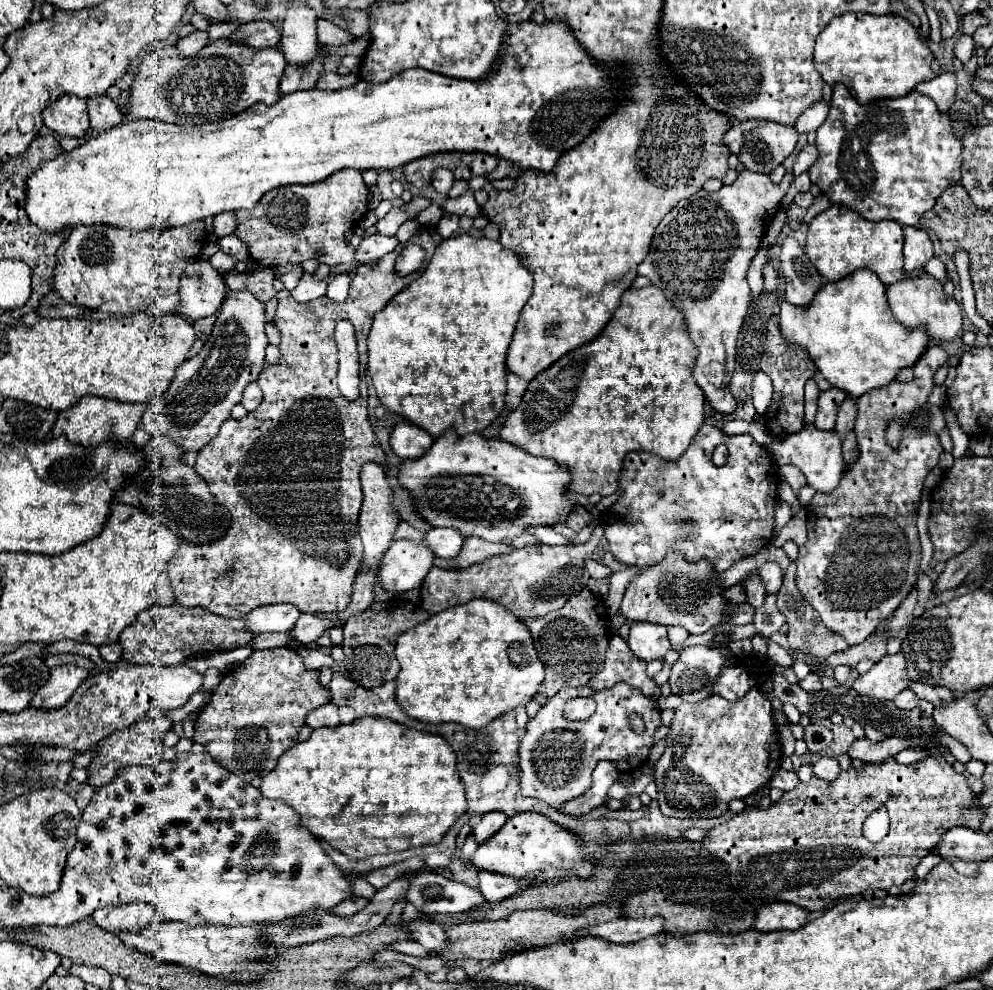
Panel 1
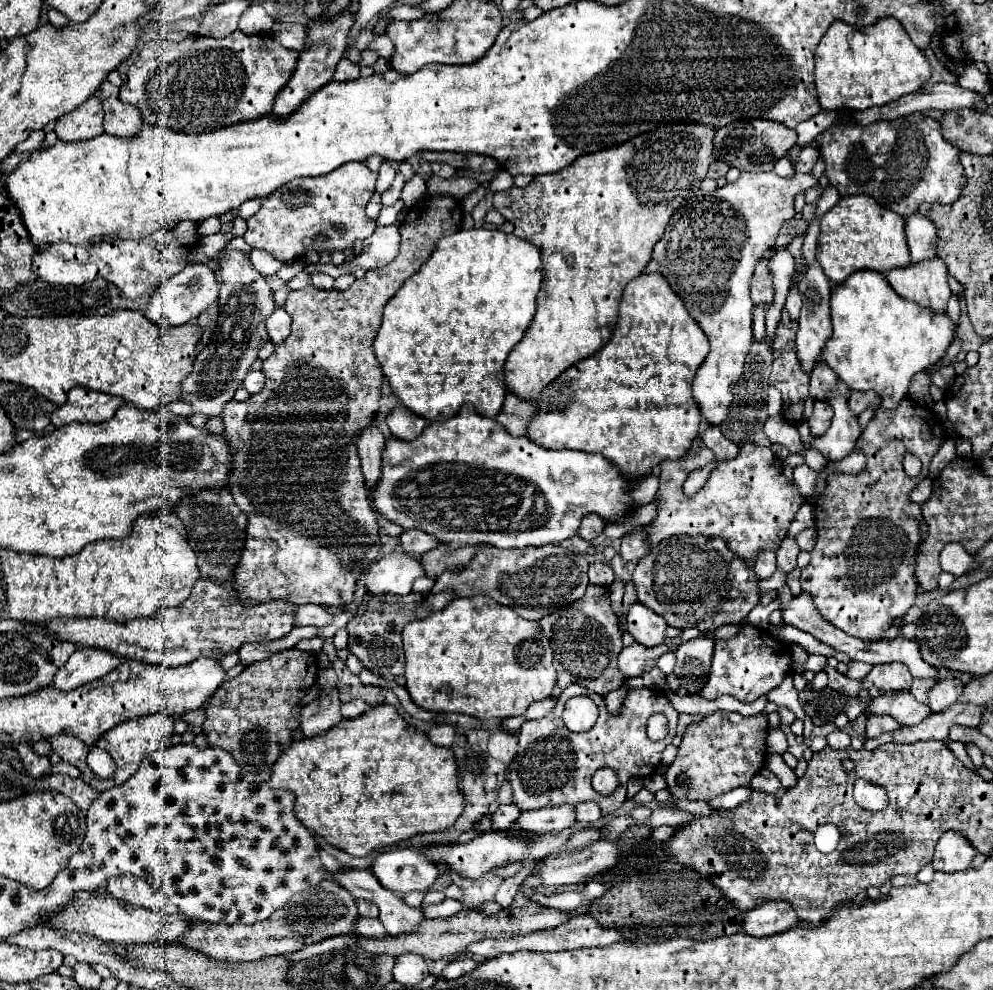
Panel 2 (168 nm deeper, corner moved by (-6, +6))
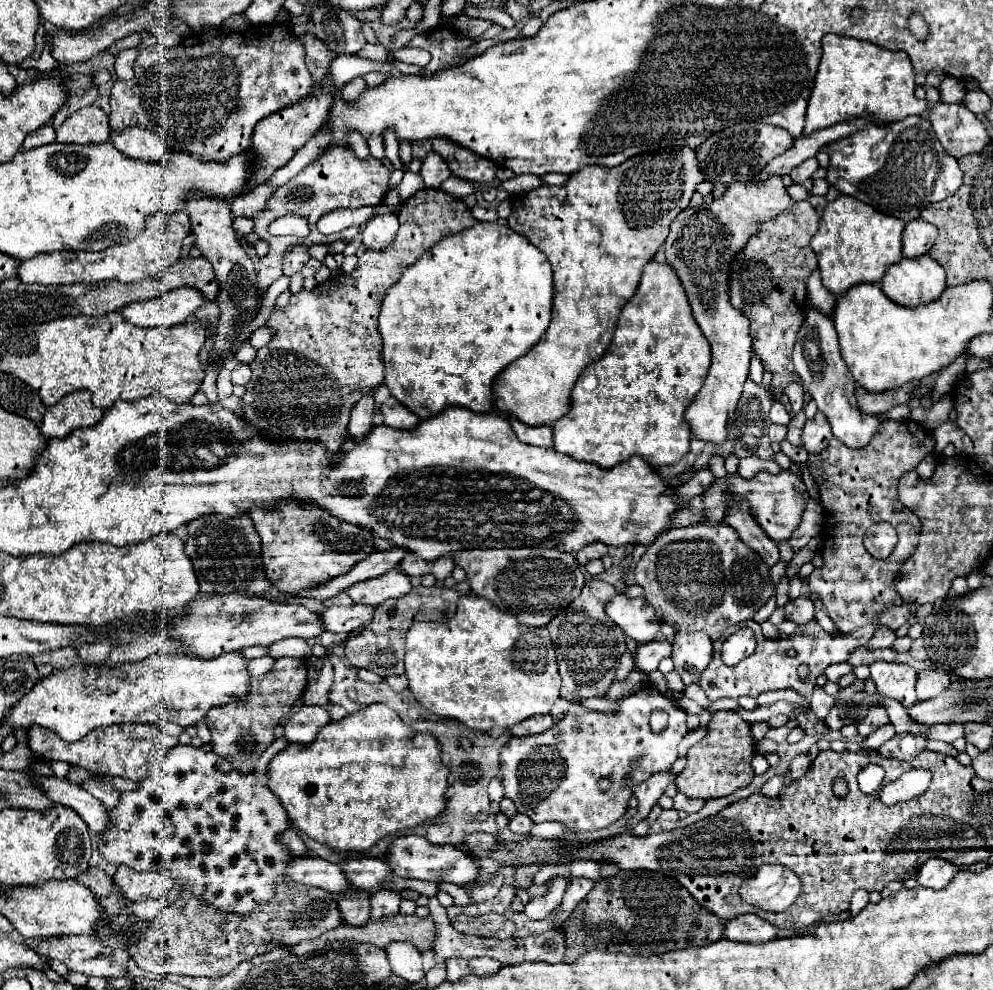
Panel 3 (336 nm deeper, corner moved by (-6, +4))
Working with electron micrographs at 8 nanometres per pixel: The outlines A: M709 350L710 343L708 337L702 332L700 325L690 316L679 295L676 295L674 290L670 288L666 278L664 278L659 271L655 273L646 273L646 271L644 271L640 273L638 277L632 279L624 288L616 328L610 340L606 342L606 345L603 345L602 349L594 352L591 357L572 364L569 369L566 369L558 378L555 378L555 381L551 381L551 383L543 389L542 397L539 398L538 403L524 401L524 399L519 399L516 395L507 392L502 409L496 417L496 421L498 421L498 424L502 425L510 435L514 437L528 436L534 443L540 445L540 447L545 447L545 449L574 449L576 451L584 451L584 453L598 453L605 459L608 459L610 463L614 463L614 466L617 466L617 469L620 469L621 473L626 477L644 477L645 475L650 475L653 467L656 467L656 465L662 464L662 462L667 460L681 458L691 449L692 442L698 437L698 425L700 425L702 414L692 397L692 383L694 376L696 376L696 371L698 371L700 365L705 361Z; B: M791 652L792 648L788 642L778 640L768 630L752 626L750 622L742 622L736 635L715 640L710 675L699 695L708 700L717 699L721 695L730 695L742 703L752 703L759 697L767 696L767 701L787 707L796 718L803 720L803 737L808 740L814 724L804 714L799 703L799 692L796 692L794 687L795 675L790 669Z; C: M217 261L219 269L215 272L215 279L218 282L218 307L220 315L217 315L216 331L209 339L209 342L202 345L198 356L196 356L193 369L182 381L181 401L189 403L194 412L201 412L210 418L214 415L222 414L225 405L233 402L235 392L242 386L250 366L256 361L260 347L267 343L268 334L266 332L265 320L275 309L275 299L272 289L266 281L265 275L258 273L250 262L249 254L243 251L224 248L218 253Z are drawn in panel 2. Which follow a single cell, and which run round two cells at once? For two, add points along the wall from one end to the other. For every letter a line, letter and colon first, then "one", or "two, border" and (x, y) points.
A: two, border (538, 403), (537, 412), (530, 419), (526, 435)
B: two, border (791, 673), (769, 691), (767, 695)
C: one

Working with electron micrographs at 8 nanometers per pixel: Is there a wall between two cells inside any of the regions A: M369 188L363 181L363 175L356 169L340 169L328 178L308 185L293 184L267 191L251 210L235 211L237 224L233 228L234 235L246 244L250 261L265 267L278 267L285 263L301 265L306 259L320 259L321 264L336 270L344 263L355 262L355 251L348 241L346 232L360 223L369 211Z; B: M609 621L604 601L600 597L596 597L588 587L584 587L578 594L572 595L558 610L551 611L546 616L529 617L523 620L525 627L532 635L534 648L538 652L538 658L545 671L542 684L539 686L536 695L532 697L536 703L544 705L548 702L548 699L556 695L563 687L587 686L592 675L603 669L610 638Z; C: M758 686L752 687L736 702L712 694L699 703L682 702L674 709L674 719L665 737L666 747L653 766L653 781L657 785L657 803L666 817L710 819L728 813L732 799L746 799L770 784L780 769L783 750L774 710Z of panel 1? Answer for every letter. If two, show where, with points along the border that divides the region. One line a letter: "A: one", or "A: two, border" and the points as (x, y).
A: one
B: one
C: one

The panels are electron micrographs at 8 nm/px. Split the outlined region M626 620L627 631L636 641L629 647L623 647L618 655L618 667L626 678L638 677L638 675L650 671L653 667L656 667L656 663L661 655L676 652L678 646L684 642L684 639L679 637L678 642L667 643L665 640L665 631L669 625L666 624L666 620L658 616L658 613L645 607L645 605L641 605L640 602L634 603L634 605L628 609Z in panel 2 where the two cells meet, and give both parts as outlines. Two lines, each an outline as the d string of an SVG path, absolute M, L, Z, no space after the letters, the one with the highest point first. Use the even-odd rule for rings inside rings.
M640 602L634 603L626 613L627 631L637 643L645 647L654 647L665 640L665 631L669 625L658 613L651 611Z
M679 637L678 642L661 643L654 647L645 647L635 642L629 647L623 647L620 651L617 659L618 667L626 678L638 677L656 667L658 659L664 653L676 652L678 646L683 642L682 637Z

